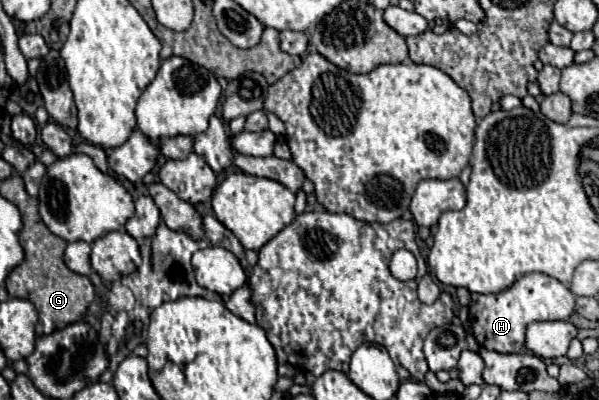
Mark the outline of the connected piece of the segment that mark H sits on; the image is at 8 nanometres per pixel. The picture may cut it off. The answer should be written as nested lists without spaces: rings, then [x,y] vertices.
[[[526,274],[512,288],[498,294],[472,294],[470,324],[472,334],[480,346],[500,354],[518,354],[524,350],[526,324],[536,320],[568,320],[574,312],[574,294],[546,274]]]

